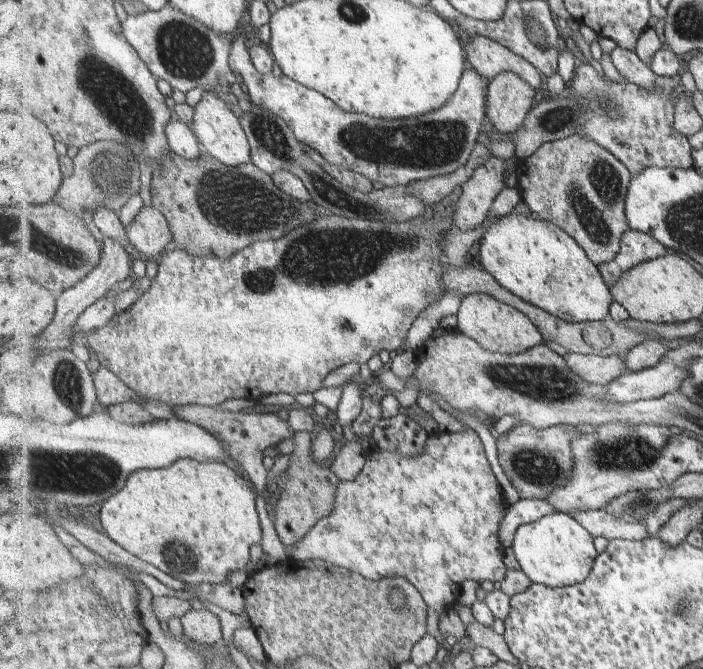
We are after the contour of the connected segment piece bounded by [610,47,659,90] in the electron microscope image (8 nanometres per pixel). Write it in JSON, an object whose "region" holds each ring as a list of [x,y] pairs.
{"region":[[[618,47],[610,53],[610,58],[616,70],[626,81],[633,82],[641,88],[647,88],[647,90],[657,88],[659,76],[639,58],[636,52]]]}

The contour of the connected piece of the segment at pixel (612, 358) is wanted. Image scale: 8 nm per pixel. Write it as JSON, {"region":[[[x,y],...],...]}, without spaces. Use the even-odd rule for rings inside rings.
{"region":[[[567,352],[564,355],[567,366],[579,374],[589,384],[610,384],[613,380],[627,372],[626,354],[608,355],[607,357],[594,354]]]}

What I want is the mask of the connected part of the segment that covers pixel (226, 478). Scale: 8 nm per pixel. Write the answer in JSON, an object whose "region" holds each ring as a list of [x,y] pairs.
{"region":[[[181,458],[169,468],[144,469],[131,474],[125,488],[98,507],[98,513],[104,533],[139,559],[188,584],[223,585],[227,578],[231,580],[233,572],[246,570],[251,560],[251,546],[263,542],[257,512],[258,494],[249,481],[231,463]]]}

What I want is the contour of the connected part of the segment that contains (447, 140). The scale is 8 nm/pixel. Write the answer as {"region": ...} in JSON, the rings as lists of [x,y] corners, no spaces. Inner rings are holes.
{"region":[[[239,34],[233,38],[231,68],[238,79],[245,83],[251,103],[269,112],[273,110],[273,114],[281,116],[291,126],[297,140],[317,150],[330,164],[363,174],[369,180],[383,184],[384,187],[405,186],[415,181],[447,176],[447,174],[456,172],[469,162],[478,142],[479,133],[486,127],[485,123],[488,119],[486,103],[490,82],[473,67],[466,70],[453,98],[445,102],[441,108],[416,118],[379,119],[363,113],[349,113],[327,96],[317,90],[306,88],[283,73],[263,74],[259,72],[253,65],[251,54],[247,52],[244,40],[245,38]]]}

